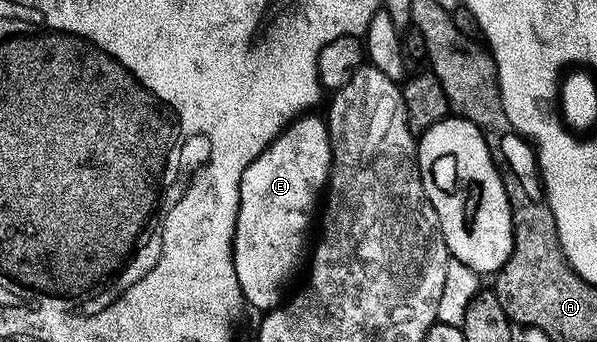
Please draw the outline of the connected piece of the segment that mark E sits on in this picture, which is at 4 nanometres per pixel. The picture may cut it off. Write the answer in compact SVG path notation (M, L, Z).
M305 114L297 116L291 124L288 124L281 132L273 138L270 146L266 150L262 150L262 154L258 154L258 158L254 158L254 162L250 162L250 166L246 166L246 170L242 174L242 182L240 183L240 201L238 202L238 218L236 219L236 229L234 230L234 238L232 239L232 261L234 262L234 270L238 274L238 286L242 290L247 307L260 308L259 310L267 310L275 308L285 299L284 287L288 284L288 279L296 272L296 267L300 264L300 259L305 259L306 248L304 252L304 235L308 232L308 227L313 227L314 216L312 220L312 211L317 211L318 205L322 200L322 193L328 186L328 172L332 168L332 147L330 146L330 134L328 133L328 125L325 117L312 116L316 114Z

